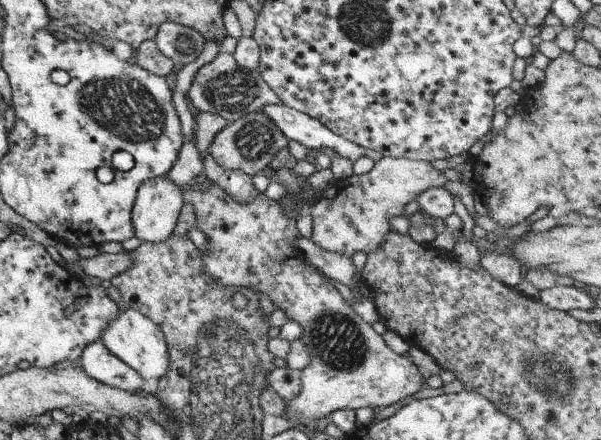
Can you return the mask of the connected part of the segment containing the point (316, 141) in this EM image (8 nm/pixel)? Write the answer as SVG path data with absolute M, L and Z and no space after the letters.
M284 104L264 105L261 112L278 127L278 131L287 140L297 141L312 154L316 149L330 149L330 151L334 151L335 155L354 162L364 153L365 149L362 147L328 131L321 121L312 119L305 113Z

